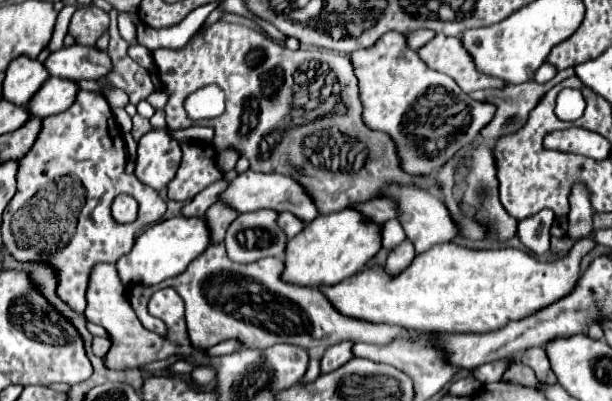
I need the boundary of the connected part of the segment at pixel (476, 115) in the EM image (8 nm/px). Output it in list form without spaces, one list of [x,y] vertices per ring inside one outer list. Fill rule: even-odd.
[[[390,31],[374,47],[358,49],[350,57],[364,103],[364,123],[370,129],[388,133],[396,141],[402,169],[410,175],[438,171],[456,151],[470,145],[494,117],[494,105],[470,99],[448,75],[430,69],[408,47],[402,33]]]

